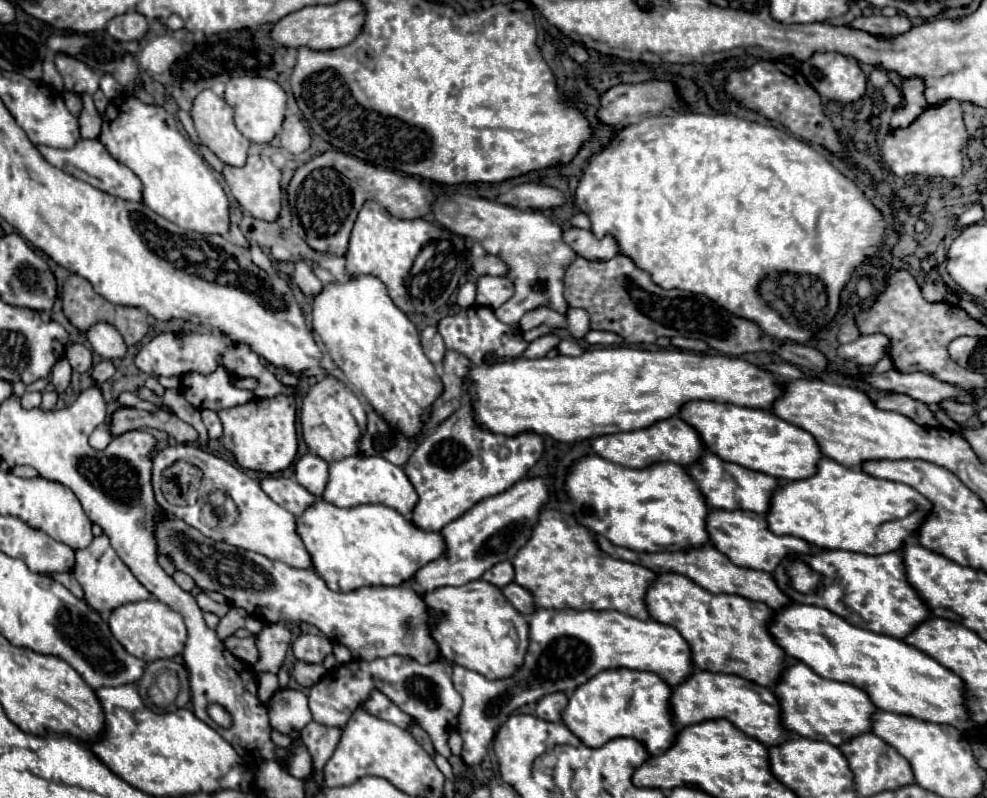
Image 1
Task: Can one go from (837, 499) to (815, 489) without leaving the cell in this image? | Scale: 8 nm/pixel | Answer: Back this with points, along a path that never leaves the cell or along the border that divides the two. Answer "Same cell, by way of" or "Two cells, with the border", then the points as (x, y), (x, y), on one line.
Same cell, by way of (842, 493), (829, 495)

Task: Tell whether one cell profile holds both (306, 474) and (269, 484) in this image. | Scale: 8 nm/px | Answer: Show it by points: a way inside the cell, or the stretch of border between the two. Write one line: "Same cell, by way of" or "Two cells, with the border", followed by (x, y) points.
Two cells, with the border (293, 477), (299, 484), (301, 484), (301, 486), (303, 486), (303, 488), (305, 488), (305, 490), (308, 490), (316, 498)

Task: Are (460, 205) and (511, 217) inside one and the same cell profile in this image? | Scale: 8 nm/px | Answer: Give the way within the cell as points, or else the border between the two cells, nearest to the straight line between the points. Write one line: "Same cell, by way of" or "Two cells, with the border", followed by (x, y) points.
Same cell, by way of (486, 205)

